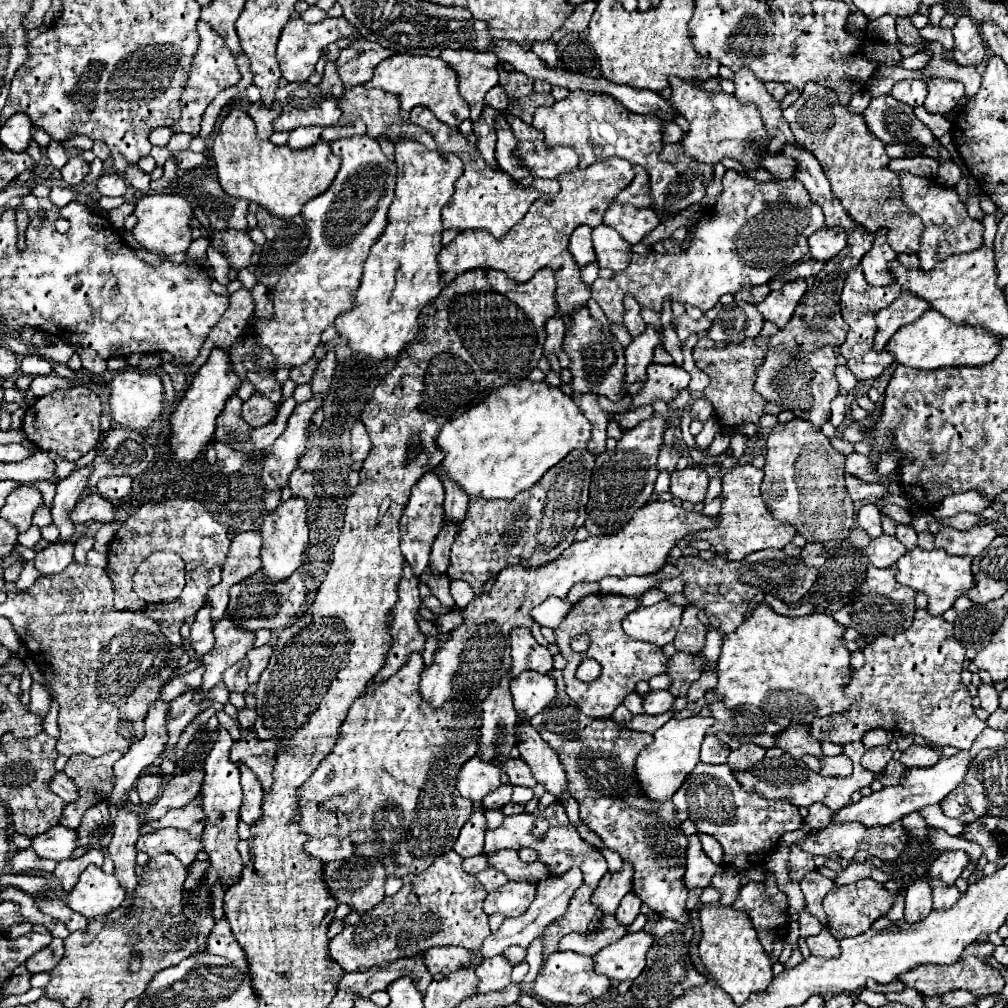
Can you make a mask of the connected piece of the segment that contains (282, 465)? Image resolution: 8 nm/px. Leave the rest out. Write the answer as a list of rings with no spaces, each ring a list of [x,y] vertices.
[[[316,394],[310,400],[298,404],[288,418],[288,426],[282,436],[266,450],[264,456],[264,484],[266,490],[284,488],[288,484],[290,472],[298,466],[300,456],[306,452],[306,432],[312,422],[312,416],[318,408],[322,408],[324,396]]]

